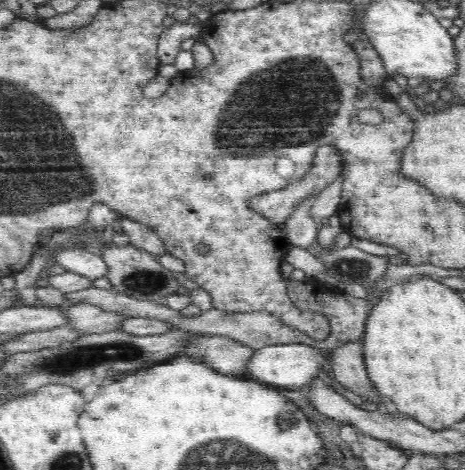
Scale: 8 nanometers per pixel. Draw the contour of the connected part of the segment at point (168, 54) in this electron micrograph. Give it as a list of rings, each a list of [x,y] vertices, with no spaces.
[[[175,21],[170,27],[165,28],[158,41],[157,58],[159,58],[159,63],[161,65],[174,65],[181,42],[200,35],[202,26],[203,24],[191,23],[189,21]]]

